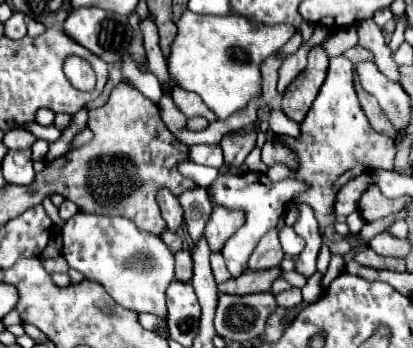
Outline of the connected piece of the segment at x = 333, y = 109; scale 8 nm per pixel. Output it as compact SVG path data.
M344 55L330 59L328 77L316 101L312 103L306 119L300 123L300 135L298 137L276 135L276 141L290 147L290 151L296 155L298 169L292 171L284 163L274 163L268 167L266 177L270 181L282 181L282 179L302 181L308 189L294 195L292 201L306 203L314 209L320 231L324 231L328 225L336 221L334 199L346 181L362 173L370 173L374 169L394 167L394 155L396 155L394 143L390 137L384 137L370 127L354 91L354 65Z

